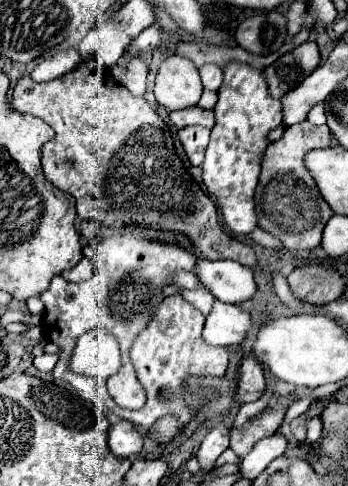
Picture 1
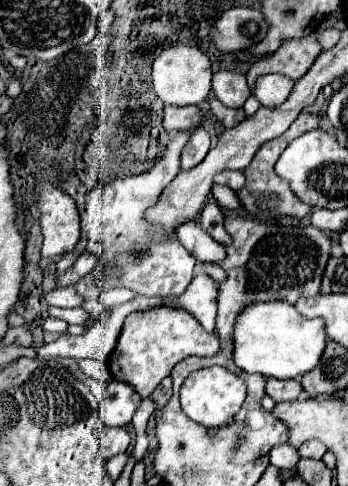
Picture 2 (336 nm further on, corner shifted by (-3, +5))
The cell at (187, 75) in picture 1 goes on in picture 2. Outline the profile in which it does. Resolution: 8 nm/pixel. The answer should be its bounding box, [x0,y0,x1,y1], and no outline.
[153,44,213,106]

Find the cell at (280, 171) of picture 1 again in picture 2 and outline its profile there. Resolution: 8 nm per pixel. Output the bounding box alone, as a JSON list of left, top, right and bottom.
[237,112,319,222]

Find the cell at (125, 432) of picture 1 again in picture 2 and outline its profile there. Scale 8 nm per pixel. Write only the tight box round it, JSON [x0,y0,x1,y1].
[101,380,141,426]

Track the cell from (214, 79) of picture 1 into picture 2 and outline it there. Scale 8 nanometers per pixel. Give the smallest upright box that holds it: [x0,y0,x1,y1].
[213,70,251,108]

